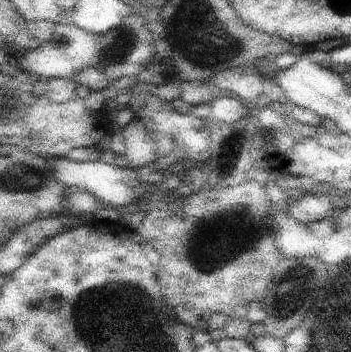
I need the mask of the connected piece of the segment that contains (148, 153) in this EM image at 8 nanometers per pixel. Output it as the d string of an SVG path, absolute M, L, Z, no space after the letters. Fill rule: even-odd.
M133 118L124 128L119 129L124 135L126 155L129 167L139 169L156 160L156 147L147 128L139 118Z

